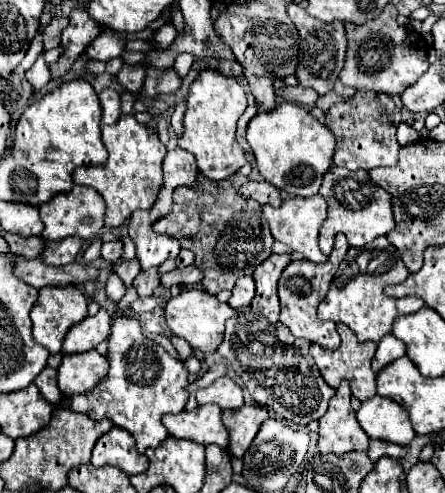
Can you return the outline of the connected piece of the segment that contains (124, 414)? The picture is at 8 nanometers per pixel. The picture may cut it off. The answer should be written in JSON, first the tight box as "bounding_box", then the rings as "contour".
{"bounding_box":[71,315,189,453],"contour":[[[129,315],[113,317],[111,321],[107,361],[109,373],[105,379],[101,379],[95,389],[75,395],[71,407],[91,419],[111,419],[117,427],[127,429],[137,441],[137,451],[145,453],[147,447],[157,447],[169,435],[161,425],[161,415],[181,413],[185,409],[189,399],[189,373],[179,359],[171,357],[161,345],[149,341],[143,335],[143,323]]]}

